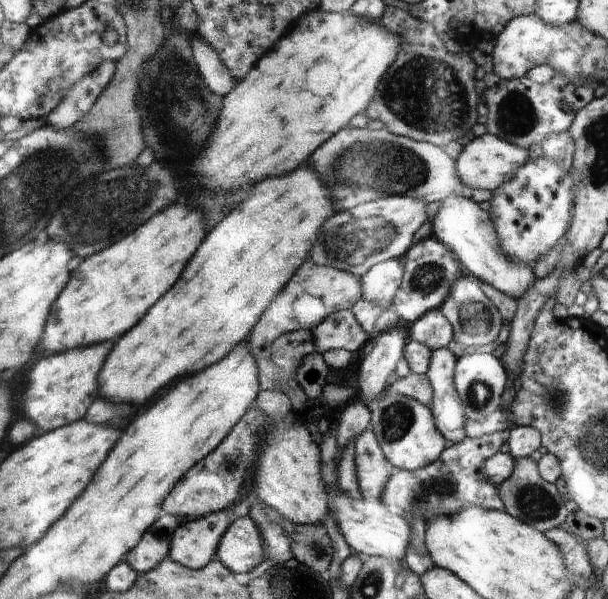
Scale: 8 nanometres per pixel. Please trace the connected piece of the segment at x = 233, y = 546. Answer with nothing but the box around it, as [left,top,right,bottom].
[217,516,264,573]

